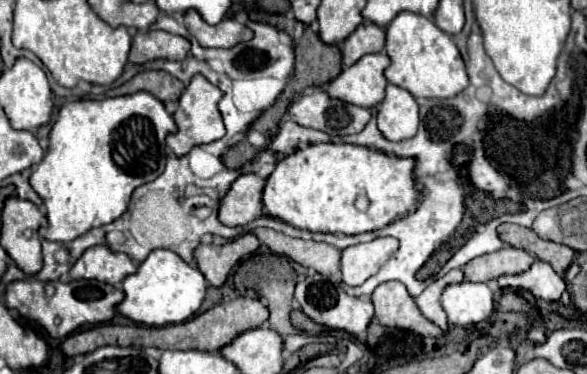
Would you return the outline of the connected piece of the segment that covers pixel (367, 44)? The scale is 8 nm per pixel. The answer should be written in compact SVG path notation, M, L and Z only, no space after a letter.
M363 22L345 42L343 42L343 66L353 66L361 56L371 52L381 52L385 46L385 30L373 22Z

